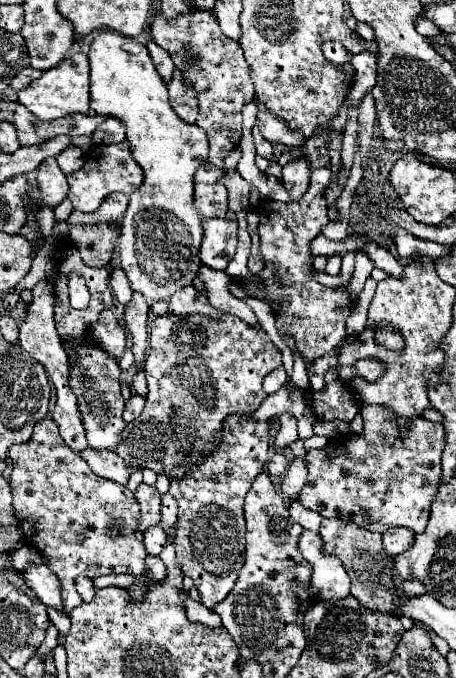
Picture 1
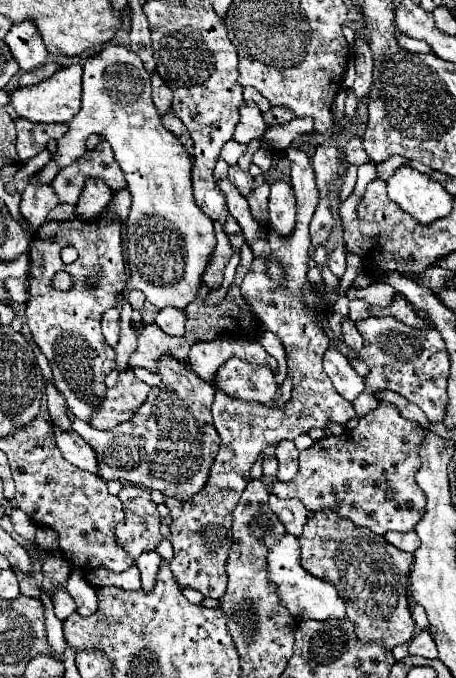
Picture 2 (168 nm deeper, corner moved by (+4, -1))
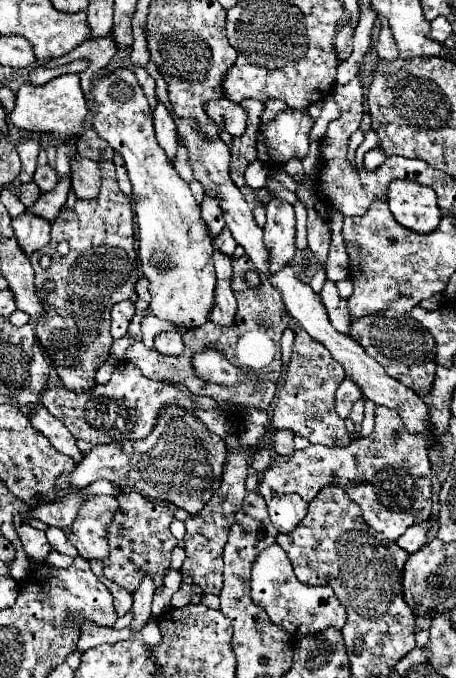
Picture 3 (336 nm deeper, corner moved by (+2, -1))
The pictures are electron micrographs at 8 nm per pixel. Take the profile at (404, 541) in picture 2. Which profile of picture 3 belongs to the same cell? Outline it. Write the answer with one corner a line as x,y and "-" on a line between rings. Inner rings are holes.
421,522
421,524
411,526
403,536
399,536
397,546
401,546
409,554
417,552
419,548
423,548
427,544
427,538
429,538
427,536
427,530
429,530
429,524
427,522

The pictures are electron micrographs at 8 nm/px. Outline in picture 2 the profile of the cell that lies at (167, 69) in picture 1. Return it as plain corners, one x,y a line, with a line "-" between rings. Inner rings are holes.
157,74
151,76
151,86
153,86
153,92
151,92
151,98
153,98
153,104
159,112
159,116
165,116
171,108
171,92
169,92
169,86
157,78

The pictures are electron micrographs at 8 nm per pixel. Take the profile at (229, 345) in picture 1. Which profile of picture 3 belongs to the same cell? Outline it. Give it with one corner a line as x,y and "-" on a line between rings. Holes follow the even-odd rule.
167,404
147,438
125,440
123,444
97,444
71,474
57,480
57,486
63,490
85,488
95,480
105,478
145,494
151,502
169,502
195,514
219,488
225,454
225,442
221,442
213,432
207,432
207,426
193,412
179,408
177,404

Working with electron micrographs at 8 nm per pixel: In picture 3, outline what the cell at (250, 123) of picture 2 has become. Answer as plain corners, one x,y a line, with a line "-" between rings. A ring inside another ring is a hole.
227,98
211,100
207,104
207,114
217,122
219,128
229,132
231,136
241,136
247,128
247,110

